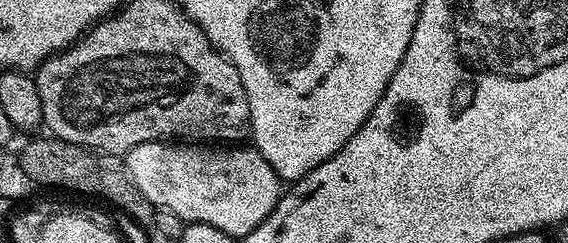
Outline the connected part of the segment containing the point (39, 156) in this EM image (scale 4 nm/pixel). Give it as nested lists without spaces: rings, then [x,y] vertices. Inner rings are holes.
[[[54,136],[46,137],[29,143],[17,154],[25,172],[40,187],[60,186],[63,190],[76,190],[79,194],[96,194],[97,197],[108,198],[113,205],[120,206],[129,217],[136,218],[141,225],[150,227],[154,223],[157,207],[143,195],[137,184],[133,184],[122,161],[111,156],[100,156],[85,146],[62,142]]]

